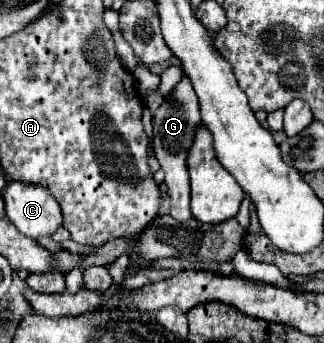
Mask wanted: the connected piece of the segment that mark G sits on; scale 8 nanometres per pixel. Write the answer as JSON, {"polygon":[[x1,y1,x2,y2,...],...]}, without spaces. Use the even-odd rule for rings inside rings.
{"polygon":[[183,75,179,85,165,97,161,107,153,113,153,151,161,169,165,171,165,185,171,199,171,217,177,221,187,221,191,217,189,209,189,173,187,173,187,153,193,145,197,127,201,125,199,105,191,81]]}

